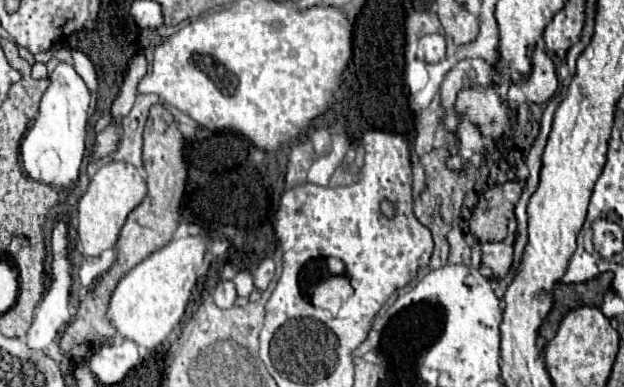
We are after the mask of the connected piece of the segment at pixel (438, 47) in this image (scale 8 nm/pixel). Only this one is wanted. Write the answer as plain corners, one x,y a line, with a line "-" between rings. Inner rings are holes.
427,34
419,40
419,60
429,64
445,58
445,38
441,34

